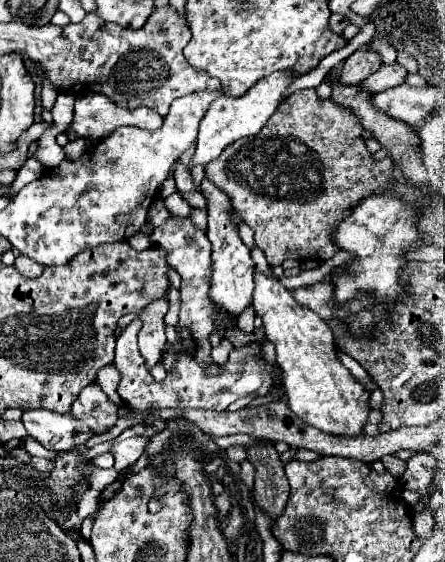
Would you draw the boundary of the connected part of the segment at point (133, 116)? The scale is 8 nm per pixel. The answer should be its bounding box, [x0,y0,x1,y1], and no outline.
[71,94,163,138]

